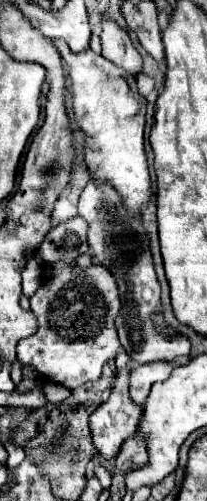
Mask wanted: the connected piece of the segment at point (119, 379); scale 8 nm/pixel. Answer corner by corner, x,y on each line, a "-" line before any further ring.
131,363
125,369
117,371
117,377
115,377
115,383
113,383
109,399
105,403
101,403
99,409
96,409
89,417
93,444
97,447
99,455
105,457
105,459
113,459
119,453
121,443
127,437
131,437
131,435
137,433
139,421
143,417
143,407
137,405
131,399
131,395
129,395
129,377
131,377

